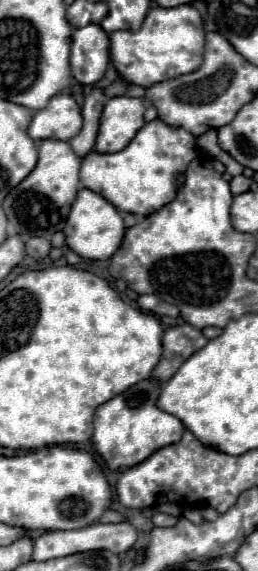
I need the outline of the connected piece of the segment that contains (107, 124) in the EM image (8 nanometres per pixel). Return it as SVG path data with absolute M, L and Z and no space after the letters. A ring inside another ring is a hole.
M117 96L117 98L109 98L109 102L103 108L101 114L101 126L99 126L99 134L97 134L97 142L95 142L95 152L119 152L121 148L125 148L129 144L129 140L133 140L133 136L137 134L137 130L145 124L143 114L145 114L147 102L143 98L131 98L131 96Z

